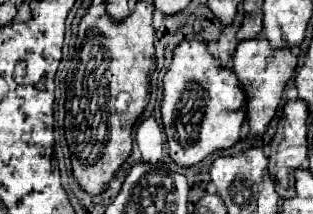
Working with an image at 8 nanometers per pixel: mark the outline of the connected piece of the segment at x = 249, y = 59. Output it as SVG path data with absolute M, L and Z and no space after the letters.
M253 38L253 40L239 42L235 50L235 58L233 58L233 70L243 84L243 92L247 98L247 120L251 124L253 134L263 134L263 130L275 116L277 106L281 102L281 94L287 82L291 80L295 66L297 66L297 56L291 50L285 50L285 48L273 50L269 40L265 38Z

